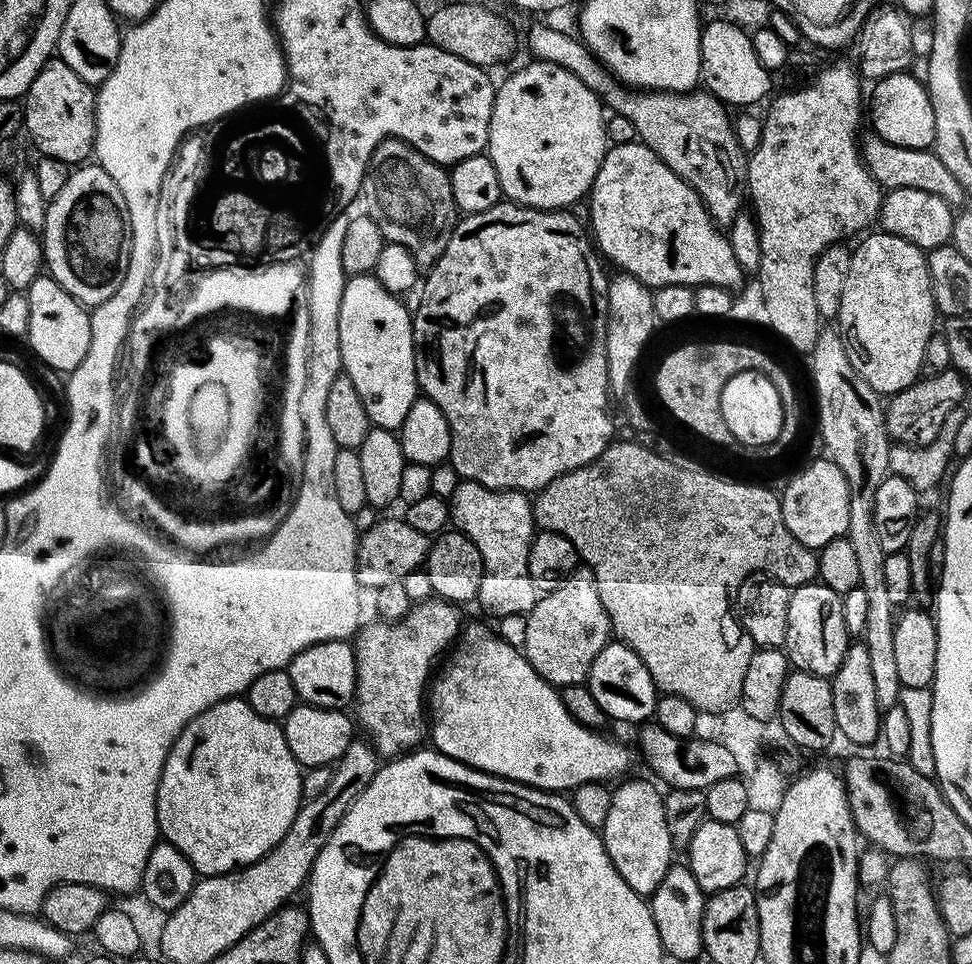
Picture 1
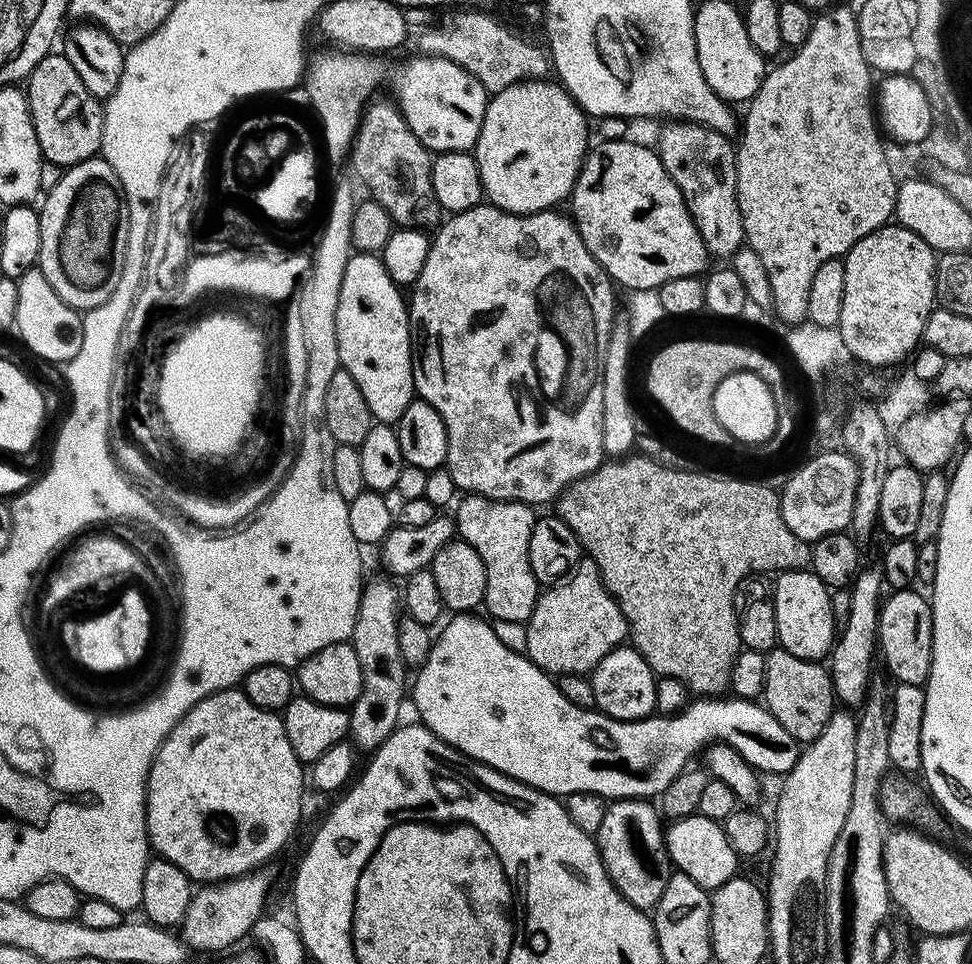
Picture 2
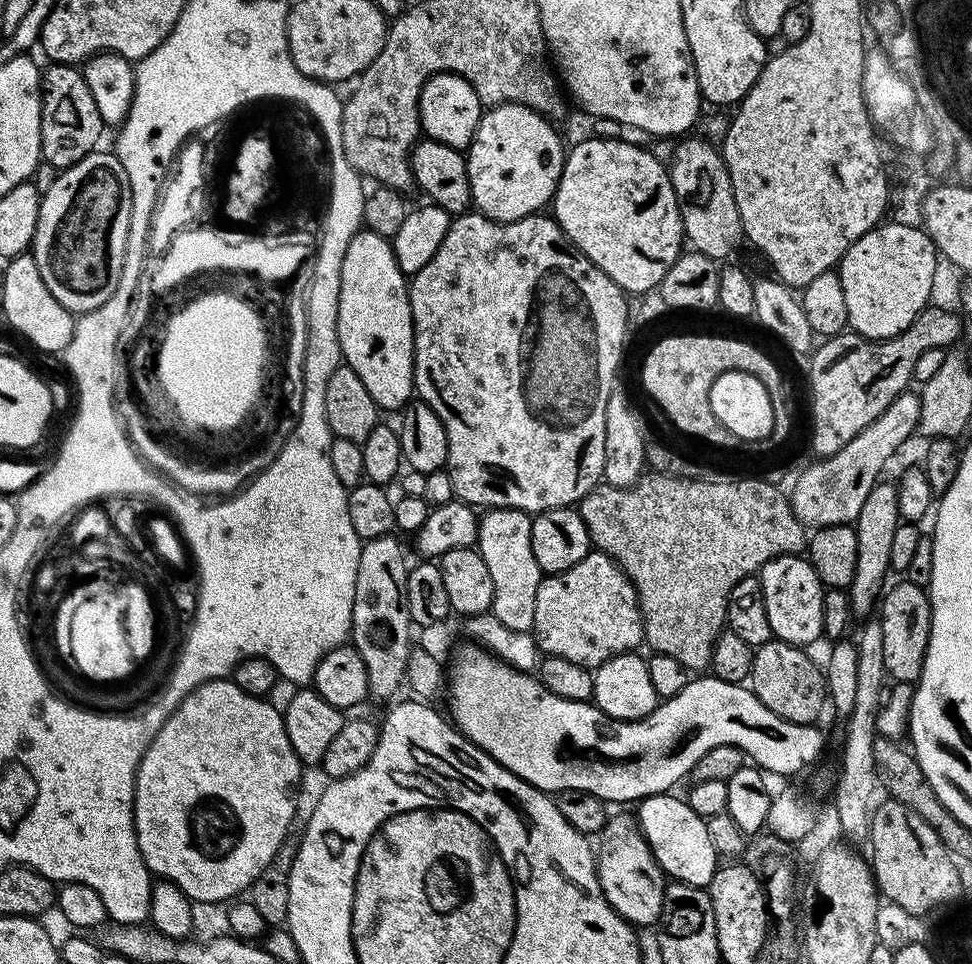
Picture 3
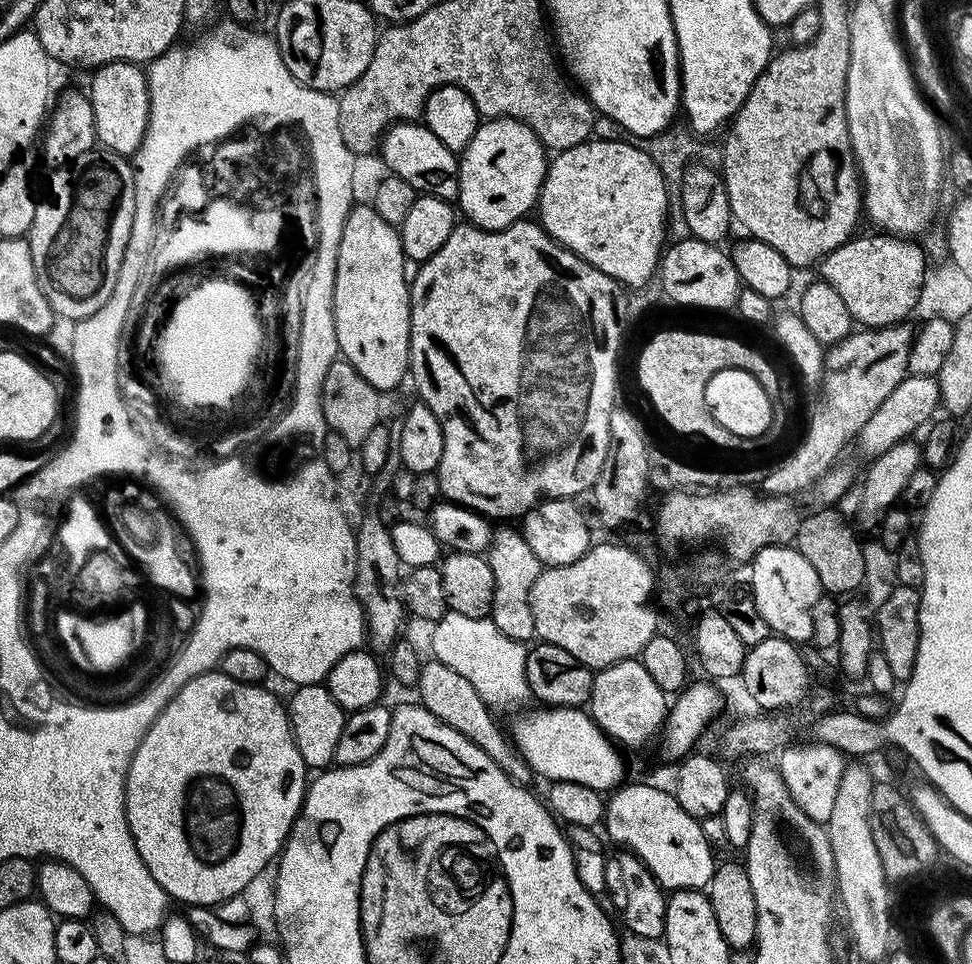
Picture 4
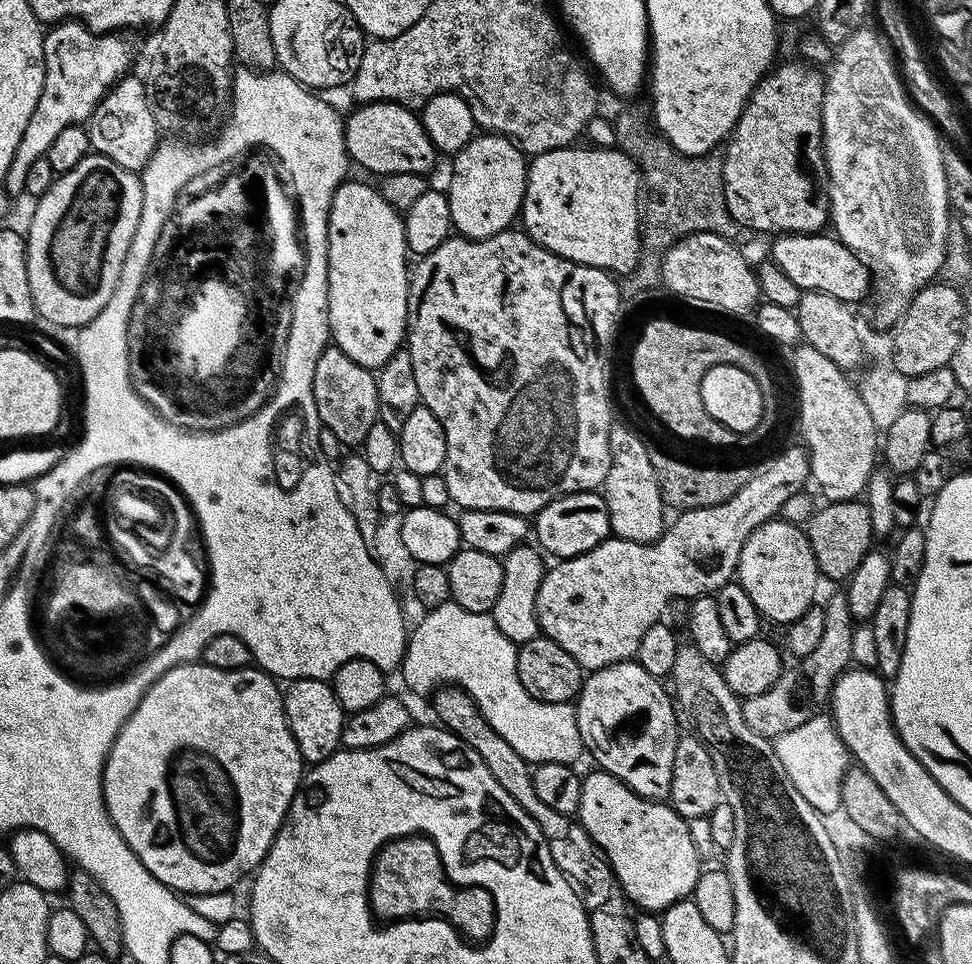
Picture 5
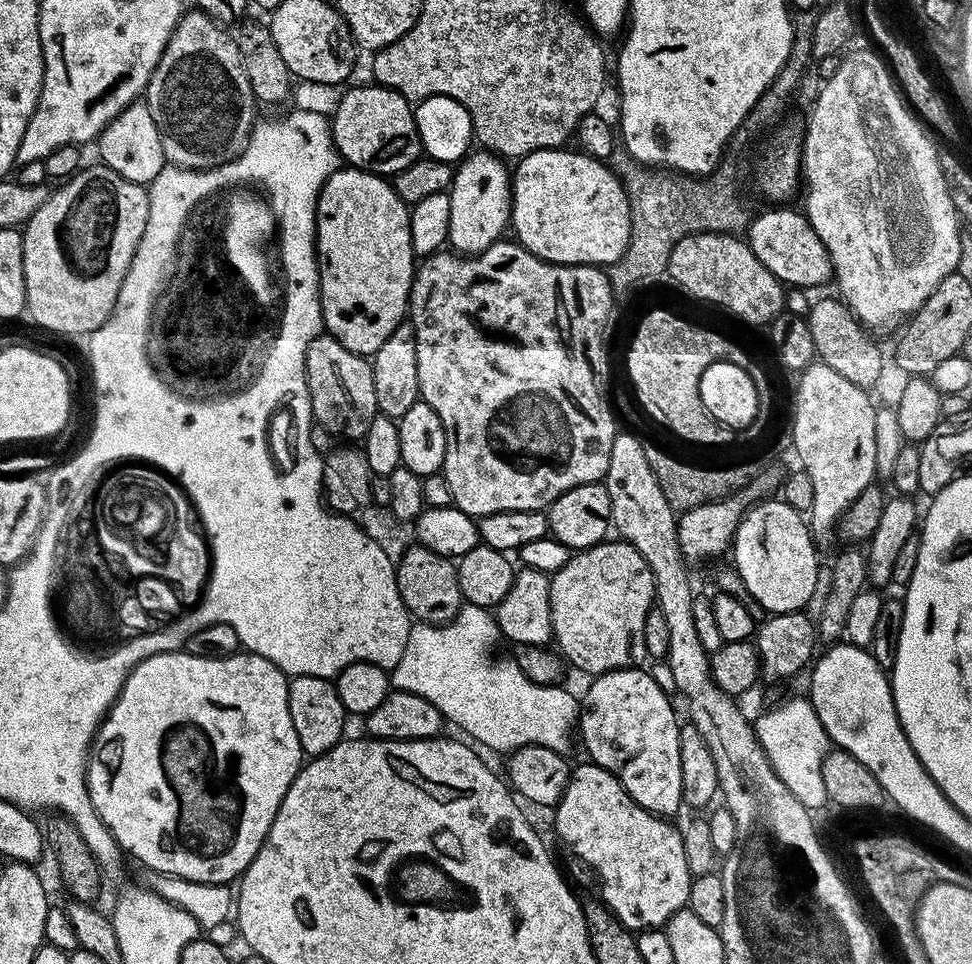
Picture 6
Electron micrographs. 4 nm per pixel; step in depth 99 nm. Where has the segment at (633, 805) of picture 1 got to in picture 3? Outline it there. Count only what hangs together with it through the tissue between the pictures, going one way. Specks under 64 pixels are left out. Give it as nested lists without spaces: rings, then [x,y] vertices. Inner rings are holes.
[[[613,813],[604,824],[602,832],[599,833],[599,840],[600,846],[598,844],[596,848],[597,876],[603,896],[610,902],[611,908],[633,927],[642,928],[642,926],[650,925],[653,927],[659,921],[661,907],[664,905],[666,877],[658,866],[649,844],[645,842],[635,817],[631,813]]]

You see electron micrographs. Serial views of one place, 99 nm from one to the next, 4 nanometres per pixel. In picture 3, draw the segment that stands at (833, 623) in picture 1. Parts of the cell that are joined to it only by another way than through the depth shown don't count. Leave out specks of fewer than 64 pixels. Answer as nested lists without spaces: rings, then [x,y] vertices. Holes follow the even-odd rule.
[[[800,554],[779,556],[767,560],[760,567],[762,598],[766,602],[766,618],[770,618],[770,630],[775,639],[797,646],[809,646],[824,636],[822,626],[822,602],[826,591],[820,583],[812,564]]]

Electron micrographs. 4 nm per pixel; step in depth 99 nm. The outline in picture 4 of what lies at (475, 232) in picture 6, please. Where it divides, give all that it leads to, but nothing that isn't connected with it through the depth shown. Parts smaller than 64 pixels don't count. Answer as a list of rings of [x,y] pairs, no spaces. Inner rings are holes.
[[[497,116],[485,119],[476,128],[474,138],[459,153],[460,162],[460,198],[458,208],[466,215],[467,223],[475,224],[478,228],[484,228],[488,232],[497,232],[503,228],[508,228],[515,224],[517,220],[525,219],[529,215],[528,211],[537,207],[540,198],[540,187],[544,181],[545,174],[548,173],[550,163],[546,155],[546,149],[535,136],[530,125],[524,124],[520,120],[515,120],[509,116]]]

